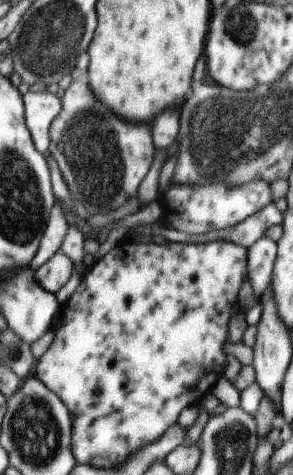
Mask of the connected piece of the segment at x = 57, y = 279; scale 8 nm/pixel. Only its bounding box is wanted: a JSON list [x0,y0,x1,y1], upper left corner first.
[33,252,73,294]

